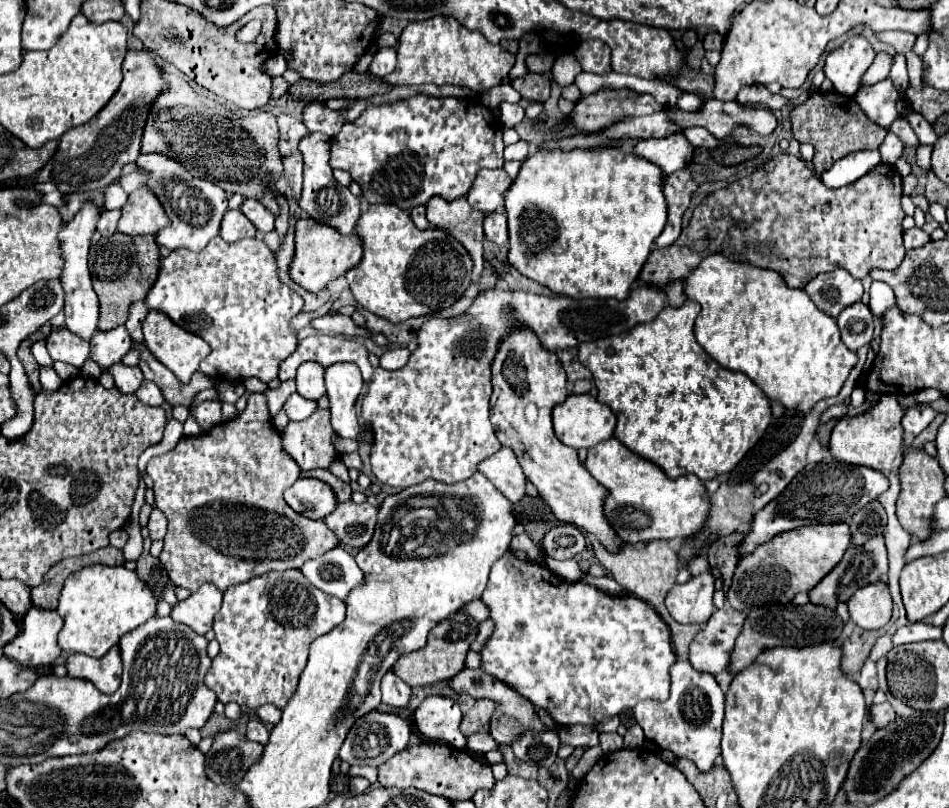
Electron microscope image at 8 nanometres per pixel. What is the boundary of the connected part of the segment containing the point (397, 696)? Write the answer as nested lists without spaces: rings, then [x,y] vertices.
[[[393,671],[385,673],[381,681],[381,693],[383,693],[383,703],[395,711],[407,709],[407,705],[411,703],[411,687],[399,681],[399,677]]]

